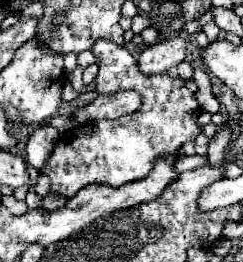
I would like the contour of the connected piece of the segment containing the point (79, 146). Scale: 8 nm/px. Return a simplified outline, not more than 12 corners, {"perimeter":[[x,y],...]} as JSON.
{"perimeter":[[99,40],[99,94],[143,106],[63,134],[41,172],[73,198],[123,186],[195,140],[201,106],[167,72],[145,76]]}

